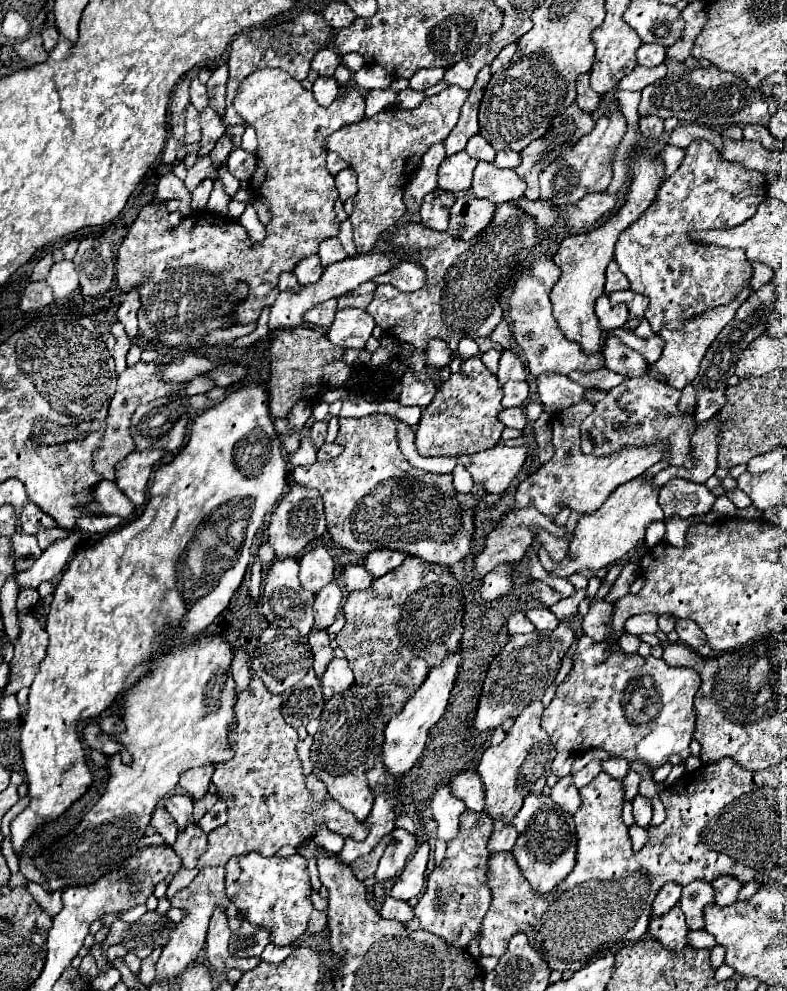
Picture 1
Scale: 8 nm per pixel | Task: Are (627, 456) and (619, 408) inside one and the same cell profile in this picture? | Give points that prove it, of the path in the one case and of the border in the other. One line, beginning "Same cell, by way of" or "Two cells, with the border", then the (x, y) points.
Two cells, with the border (593, 455), (612, 455), (615, 451), (619, 451), (619, 449), (627, 445), (645, 446), (653, 444), (658, 440), (664, 440), (670, 446), (666, 458)

